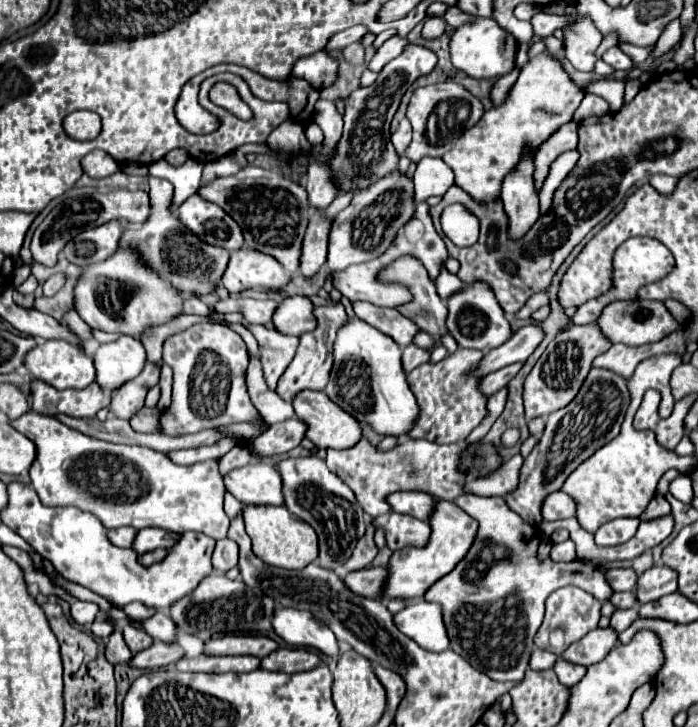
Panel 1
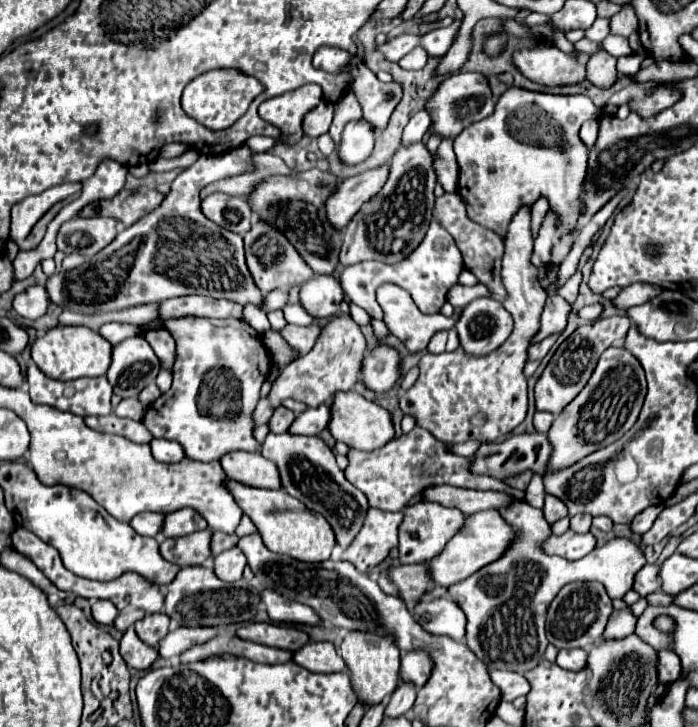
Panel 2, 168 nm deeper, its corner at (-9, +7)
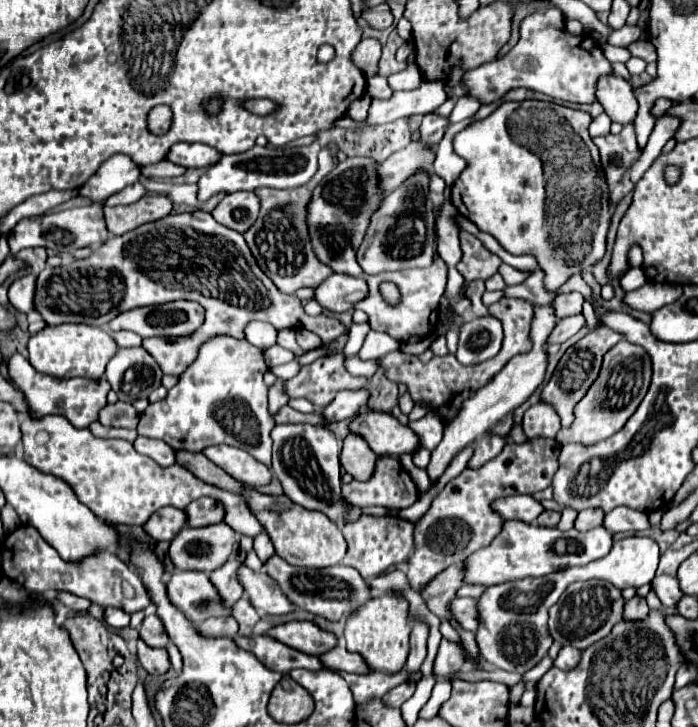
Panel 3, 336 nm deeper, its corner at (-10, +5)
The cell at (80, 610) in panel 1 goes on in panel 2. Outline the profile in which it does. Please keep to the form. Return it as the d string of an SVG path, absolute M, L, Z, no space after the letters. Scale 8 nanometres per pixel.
M96 600L92 604L92 618L98 624L112 624L116 614L118 614L118 610L114 608L114 604L110 600Z

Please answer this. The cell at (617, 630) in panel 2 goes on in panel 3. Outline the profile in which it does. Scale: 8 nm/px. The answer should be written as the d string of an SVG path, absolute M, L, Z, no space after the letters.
M635 596L627 602L625 606L625 618L631 618L631 620L639 620L639 618L645 618L649 614L649 606L647 606L647 600L641 598L641 596Z

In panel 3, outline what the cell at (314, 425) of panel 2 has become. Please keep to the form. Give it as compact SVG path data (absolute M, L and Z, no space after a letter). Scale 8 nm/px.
M341 390L335 400L323 410L323 416L327 422L337 422L345 418L353 418L361 408L365 408L369 402L369 390Z

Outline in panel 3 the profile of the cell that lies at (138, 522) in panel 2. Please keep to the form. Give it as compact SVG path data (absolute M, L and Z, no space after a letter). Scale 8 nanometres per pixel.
M167 506L163 510L157 510L153 518L145 524L145 530L155 538L155 540L173 540L175 534L185 526L187 514L185 510L177 510L173 506Z

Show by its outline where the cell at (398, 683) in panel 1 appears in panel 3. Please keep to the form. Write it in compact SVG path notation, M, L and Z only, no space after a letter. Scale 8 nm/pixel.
M441 640L437 658L435 658L435 674L437 676L449 676L453 672L459 672L465 668L465 650L461 644L451 640Z

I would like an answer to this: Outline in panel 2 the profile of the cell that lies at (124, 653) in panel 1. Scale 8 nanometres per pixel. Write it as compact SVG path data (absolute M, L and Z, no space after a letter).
M132 626L124 632L124 636L122 636L122 640L120 640L120 654L122 654L122 658L126 660L126 664L128 664L130 668L138 668L138 670L148 668L148 666L158 658L156 648L144 644L144 642L136 636L136 632L134 632Z

